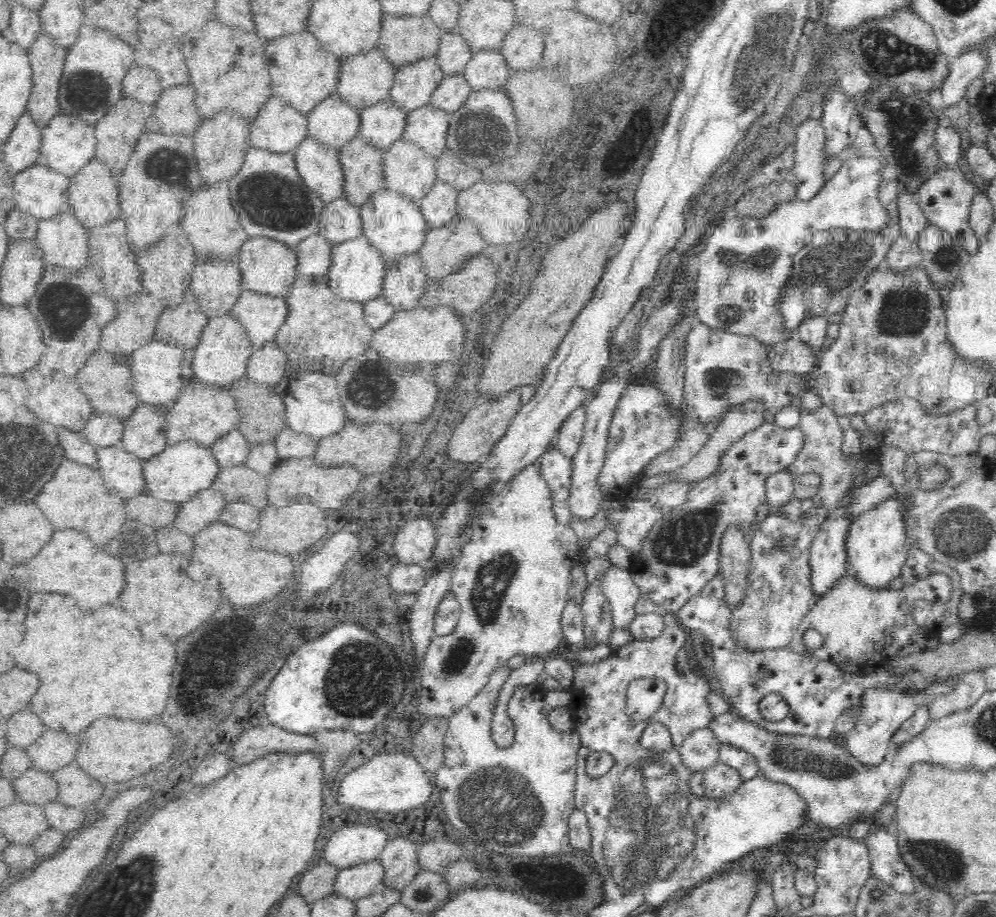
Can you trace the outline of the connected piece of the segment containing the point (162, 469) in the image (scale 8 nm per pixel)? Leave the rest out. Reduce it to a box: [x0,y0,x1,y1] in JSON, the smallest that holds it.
[143,441,218,504]

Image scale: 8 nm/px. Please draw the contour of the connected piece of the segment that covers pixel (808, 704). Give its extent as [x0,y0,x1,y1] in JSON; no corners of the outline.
[674,574,900,737]

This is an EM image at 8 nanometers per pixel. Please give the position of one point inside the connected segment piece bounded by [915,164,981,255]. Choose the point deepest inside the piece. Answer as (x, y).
(946, 201)

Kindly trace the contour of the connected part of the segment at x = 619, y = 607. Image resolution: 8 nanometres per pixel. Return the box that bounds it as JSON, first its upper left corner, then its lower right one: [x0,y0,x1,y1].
[602,568,641,629]

